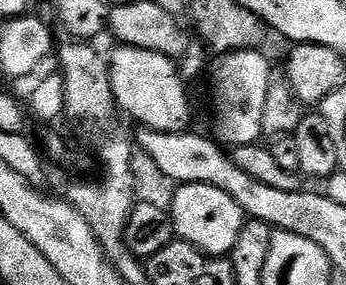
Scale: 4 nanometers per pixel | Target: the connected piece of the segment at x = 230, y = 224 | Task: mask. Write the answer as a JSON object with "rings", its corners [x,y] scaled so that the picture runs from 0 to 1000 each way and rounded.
{"rings":[[[604,642],[569,649],[520,646],[506,695],[488,716],[488,744],[506,786],[514,842],[543,846],[607,902],[656,902],[685,853],[708,786],[708,751],[662,681]]]}

